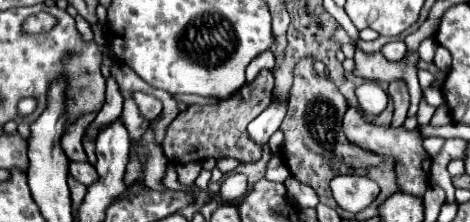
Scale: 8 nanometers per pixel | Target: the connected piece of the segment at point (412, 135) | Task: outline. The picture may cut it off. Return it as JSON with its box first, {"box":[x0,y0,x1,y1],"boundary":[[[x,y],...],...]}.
{"box":[344,106,432,196],"boundary":[[[348,106],[348,112],[344,114],[344,132],[350,142],[368,148],[372,152],[380,152],[382,156],[392,156],[398,164],[398,184],[402,192],[422,196],[430,184],[430,164],[432,158],[426,154],[422,146],[422,136],[418,130],[406,130],[406,128],[382,128],[376,124],[368,124],[360,112],[358,106]]]}

